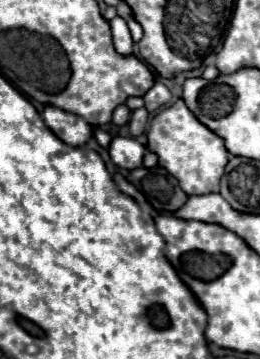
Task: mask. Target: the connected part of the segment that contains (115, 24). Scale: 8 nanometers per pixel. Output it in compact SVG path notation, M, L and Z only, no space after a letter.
M115 17L111 23L111 31L113 31L113 45L117 49L117 53L121 55L131 55L133 53L133 39L129 33L127 23L121 17Z

